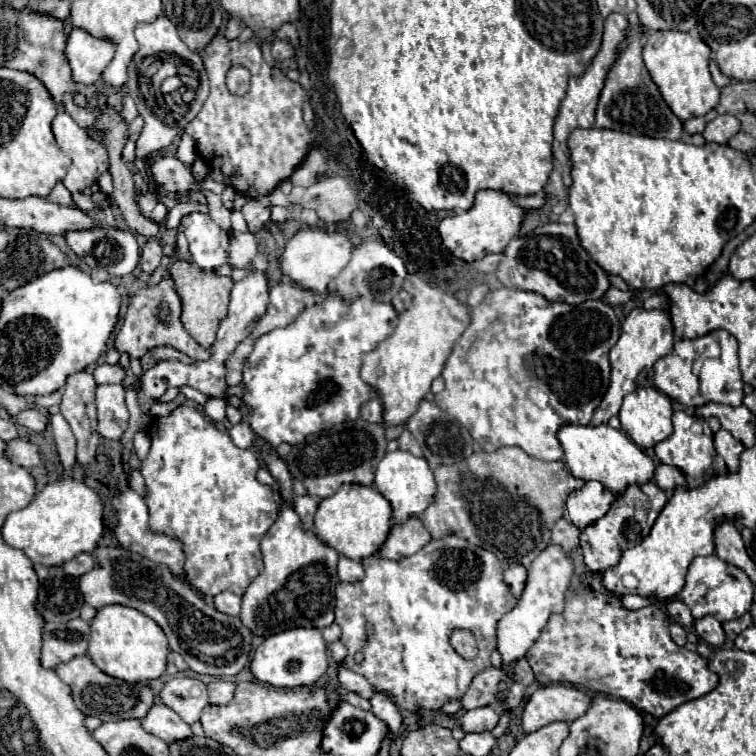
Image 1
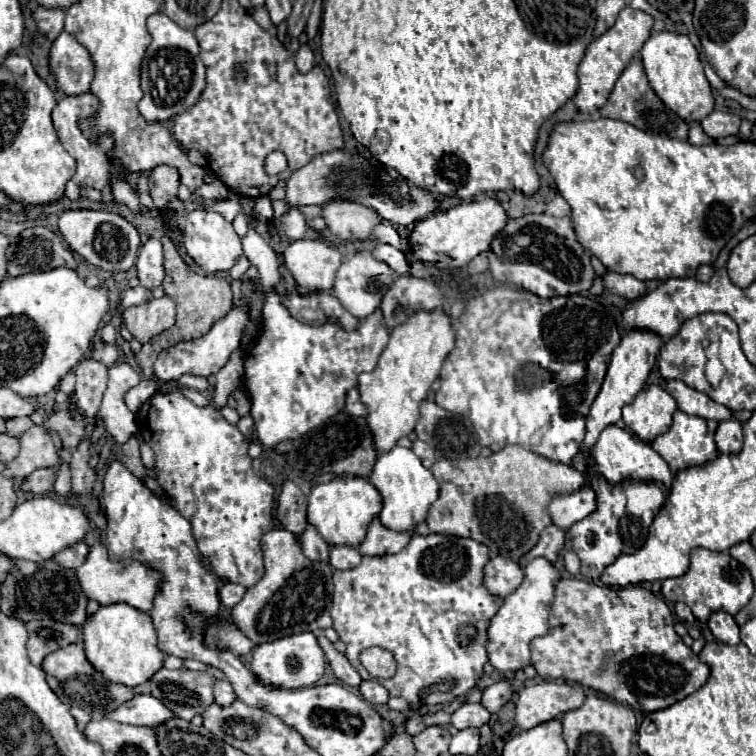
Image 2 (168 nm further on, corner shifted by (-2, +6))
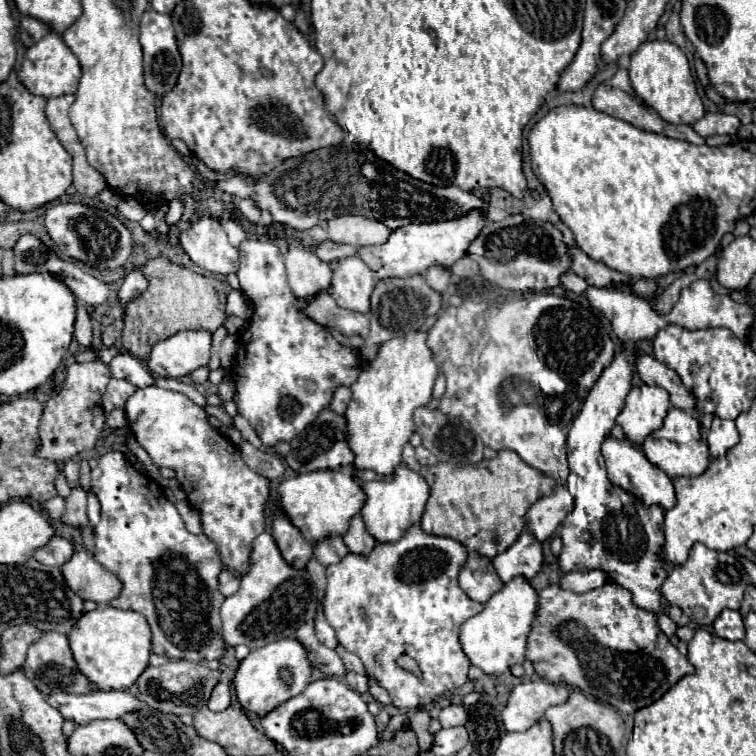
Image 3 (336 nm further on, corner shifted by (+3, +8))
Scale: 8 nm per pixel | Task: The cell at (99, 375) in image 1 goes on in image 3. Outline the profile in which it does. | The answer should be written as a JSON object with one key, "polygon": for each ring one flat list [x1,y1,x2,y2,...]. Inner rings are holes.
{"polygon":[[77,302,77,316,75,316,75,340,81,346,89,346,93,342,93,328,91,328,91,318,81,302]]}

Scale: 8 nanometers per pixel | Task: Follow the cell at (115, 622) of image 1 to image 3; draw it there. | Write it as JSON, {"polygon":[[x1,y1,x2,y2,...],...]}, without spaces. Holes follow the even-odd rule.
{"polygon":[[101,604,93,612,79,616,69,632,69,646,77,668,97,690,127,690,149,666,151,630,139,612]]}

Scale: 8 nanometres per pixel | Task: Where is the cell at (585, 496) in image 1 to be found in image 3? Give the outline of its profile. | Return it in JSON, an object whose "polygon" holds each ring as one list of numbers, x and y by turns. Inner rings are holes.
{"polygon":[[559,484,555,486,551,496,543,496,529,508,529,512,525,514,527,532,533,534,535,540,545,542,547,538,553,536,553,532,559,528,559,524,571,510,573,510,573,498,569,490,563,484]]}

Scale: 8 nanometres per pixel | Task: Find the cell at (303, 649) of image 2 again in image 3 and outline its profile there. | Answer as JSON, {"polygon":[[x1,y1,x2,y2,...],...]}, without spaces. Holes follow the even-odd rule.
{"polygon":[[295,638,277,640,273,644,265,644,263,648,253,650,245,660,241,660,235,676,233,688,241,708,255,718,265,716,285,700,301,694,311,682,311,664,307,660,307,652]]}

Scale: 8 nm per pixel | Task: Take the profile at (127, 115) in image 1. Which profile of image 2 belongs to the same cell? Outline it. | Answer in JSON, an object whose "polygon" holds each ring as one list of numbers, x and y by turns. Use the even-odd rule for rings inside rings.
{"polygon":[[90,92,88,94,80,94,80,96,68,96,68,98,60,100,56,104,56,108,52,110,52,122,54,122,54,128,58,132,58,138,60,138,62,146,78,162,78,168,76,168,76,174,72,176,72,180,78,186,90,186,90,188,102,190,104,186,110,184,110,176,112,176,112,164,110,164,108,152,114,146,114,136,106,132,100,142,94,142,94,140,86,138,86,134,82,134,82,128,78,126,82,120,94,116,96,112,98,112,98,98,94,98]]}

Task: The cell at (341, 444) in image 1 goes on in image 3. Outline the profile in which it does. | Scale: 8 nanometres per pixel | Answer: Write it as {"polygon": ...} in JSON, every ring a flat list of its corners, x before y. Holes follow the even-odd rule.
{"polygon":[[325,410,317,416,317,420,313,424,309,424,309,428,305,428,293,442,291,442,291,452,285,458,287,464,297,472,297,474,305,474,305,472,313,472,313,470,339,470,345,466,351,466,355,456,347,444,347,434,345,434,347,422,343,416,335,414,333,410]]}

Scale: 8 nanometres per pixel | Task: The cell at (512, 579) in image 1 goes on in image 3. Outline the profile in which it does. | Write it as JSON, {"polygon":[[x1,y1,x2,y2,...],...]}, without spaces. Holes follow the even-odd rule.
{"polygon":[[471,552,467,562,461,566,459,586,471,600,485,604,495,592,503,588,503,582,495,574,495,568,489,558]]}

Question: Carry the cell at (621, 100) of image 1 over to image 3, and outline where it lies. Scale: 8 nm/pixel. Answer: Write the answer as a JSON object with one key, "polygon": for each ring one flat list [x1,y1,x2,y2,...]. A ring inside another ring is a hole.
{"polygon":[[619,68,619,72,611,78,609,84,611,84,611,86,609,86,609,92,595,92,595,94,593,94,593,108,595,108,595,110,605,112,605,114,609,114,609,116,613,116,613,118,625,120,625,122,629,122,629,124,633,124,633,126,637,126,637,128,641,128,641,130,647,130,647,132,663,134,663,136,677,138,677,140,687,140,687,142,697,144,697,146,705,144,705,138,701,138,691,126,685,126,685,124,675,126,675,124,663,122,653,108,645,106,645,104,635,96,635,92,633,92,633,88,631,88,631,82,629,82,629,74,627,74,625,68]]}

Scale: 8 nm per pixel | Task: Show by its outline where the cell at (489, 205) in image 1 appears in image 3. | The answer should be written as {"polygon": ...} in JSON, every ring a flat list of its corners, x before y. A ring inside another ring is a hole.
{"polygon":[[473,210,457,220,443,220,443,222,431,222,431,224,413,222,393,230,389,240,381,246,359,248,357,256,365,260,365,264,375,272,379,280,381,278,409,278,415,274,425,274,427,268,431,266,451,268,461,256,467,254,469,244,477,238,483,226,485,226,485,214,479,210]]}

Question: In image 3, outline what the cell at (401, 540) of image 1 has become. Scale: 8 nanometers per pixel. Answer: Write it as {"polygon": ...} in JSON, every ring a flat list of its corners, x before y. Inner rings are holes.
{"polygon":[[359,514,351,518,349,530,343,534,343,542,349,548,349,552,353,552,353,554,369,554,373,550,373,546,377,544,375,538,365,530,365,524]]}

